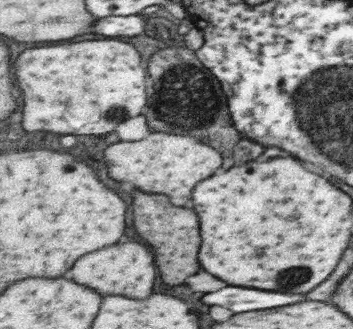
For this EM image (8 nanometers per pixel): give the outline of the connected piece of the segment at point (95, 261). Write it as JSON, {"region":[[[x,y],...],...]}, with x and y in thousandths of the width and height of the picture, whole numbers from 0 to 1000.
{"region":[[[337,733],[326,751],[297,751],[280,763],[263,763],[258,775],[241,775],[224,787],[224,812],[201,824],[195,848],[218,848],[212,860],[235,860],[241,872],[269,878],[289,903],[306,897],[351,897],[365,909],[411,909],[428,897],[439,866],[439,805],[433,775],[411,745],[377,739],[377,733]]]}

